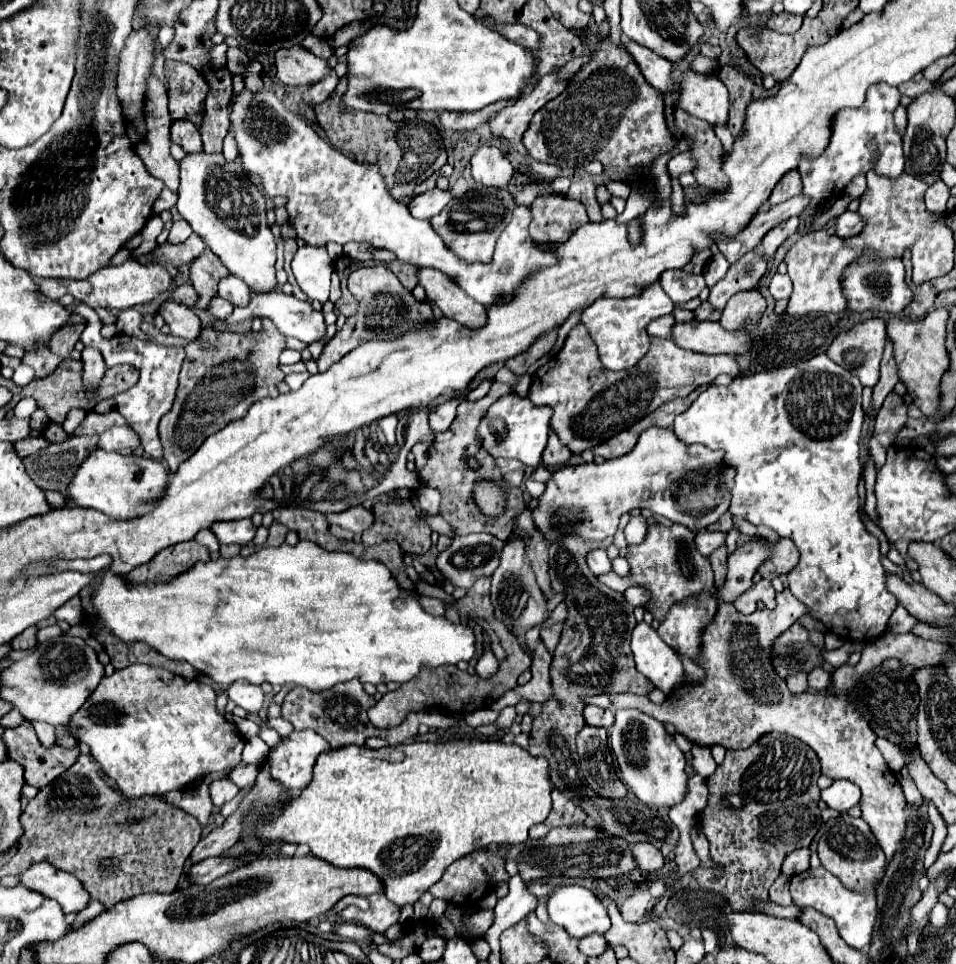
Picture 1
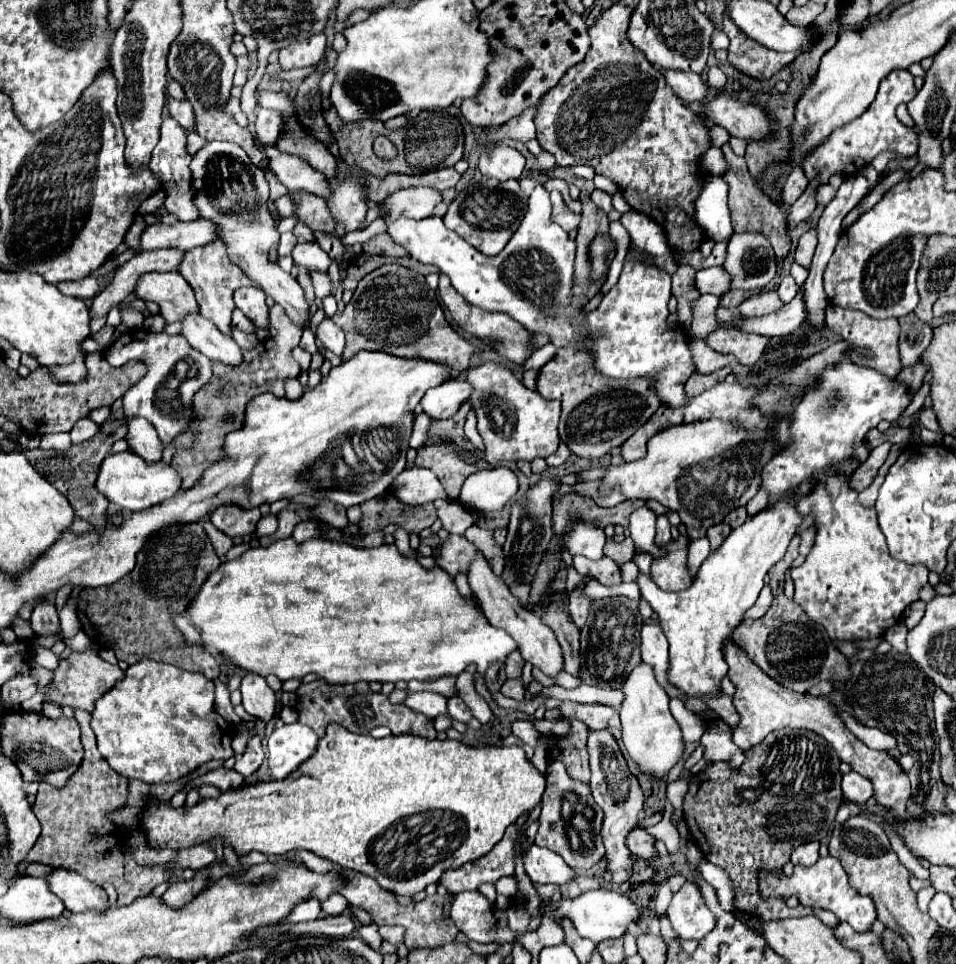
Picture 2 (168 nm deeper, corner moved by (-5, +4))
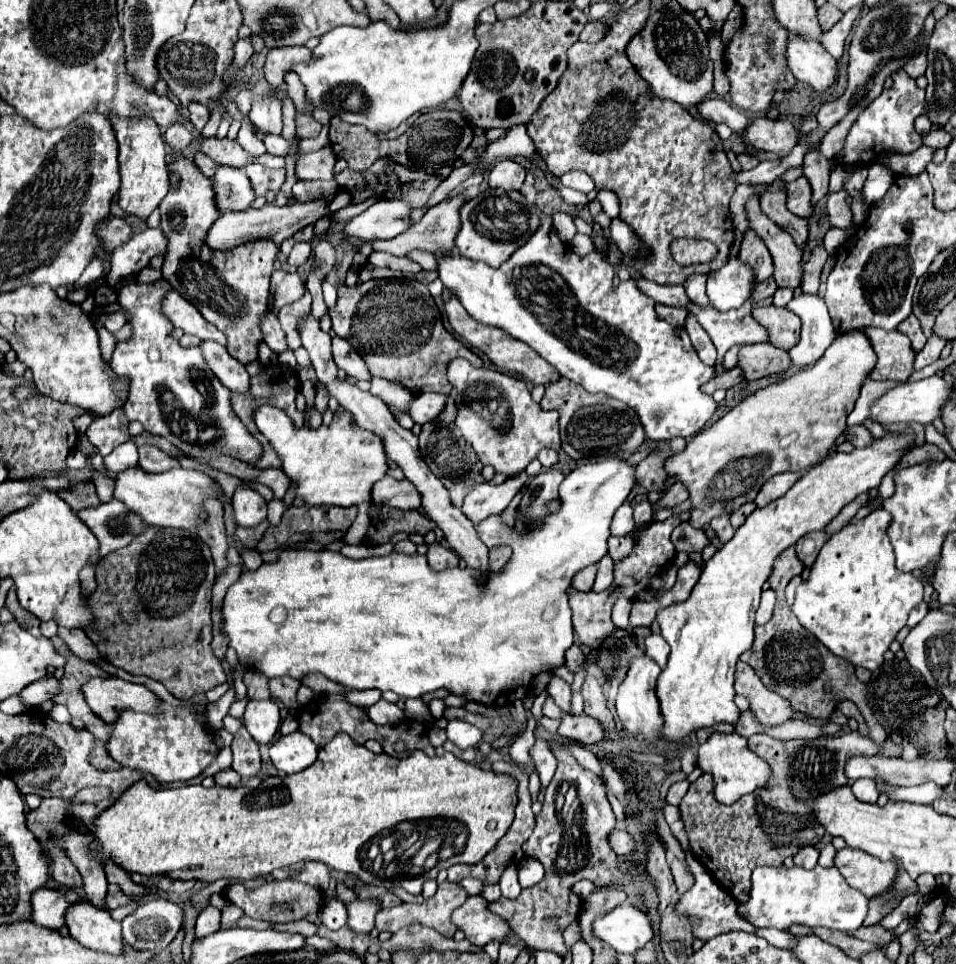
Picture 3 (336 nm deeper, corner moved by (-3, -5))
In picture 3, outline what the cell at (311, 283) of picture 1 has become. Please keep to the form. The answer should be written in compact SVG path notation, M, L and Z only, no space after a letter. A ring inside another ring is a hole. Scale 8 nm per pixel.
M295 244L289 258L287 258L287 262L289 262L289 266L299 268L309 260L309 256L311 256L311 246L309 244Z

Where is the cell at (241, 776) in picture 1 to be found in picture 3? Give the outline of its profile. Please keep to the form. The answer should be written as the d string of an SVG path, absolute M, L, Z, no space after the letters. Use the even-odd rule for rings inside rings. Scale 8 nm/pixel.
M241 728L231 744L233 750L233 764L231 768L239 772L243 778L255 776L261 770L261 756L259 756L259 744L251 738L251 734Z

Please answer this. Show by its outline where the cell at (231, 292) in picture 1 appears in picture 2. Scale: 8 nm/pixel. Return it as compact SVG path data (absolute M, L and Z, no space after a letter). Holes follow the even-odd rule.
M241 287L235 291L235 305L253 321L255 327L269 329L269 307L265 293L255 287Z

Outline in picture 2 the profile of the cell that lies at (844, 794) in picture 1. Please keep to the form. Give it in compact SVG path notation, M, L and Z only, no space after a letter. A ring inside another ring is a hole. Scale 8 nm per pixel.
M849 771L847 775L843 775L841 789L843 789L843 799L849 799L853 803L865 803L873 795L871 781L855 771Z

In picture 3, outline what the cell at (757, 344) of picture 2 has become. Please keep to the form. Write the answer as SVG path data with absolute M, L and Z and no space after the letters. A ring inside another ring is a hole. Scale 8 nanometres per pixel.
M749 344L739 350L739 368L747 380L759 380L767 374L781 372L789 368L791 358L783 348L773 344Z

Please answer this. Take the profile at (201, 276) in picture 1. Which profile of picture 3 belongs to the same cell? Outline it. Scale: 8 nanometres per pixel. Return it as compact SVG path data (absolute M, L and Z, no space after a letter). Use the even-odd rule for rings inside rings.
M177 156L167 164L169 174L179 176L177 186L169 186L167 196L159 204L161 230L169 238L167 258L163 262L163 280L167 280L173 290L187 298L203 318L217 326L227 336L227 352L241 364L257 360L259 336L259 312L267 308L269 298L269 278L273 272L273 260L277 246L271 240L255 240L253 248L239 246L237 250L213 252L203 244L207 228L219 218L215 212L215 192L209 178L195 166L187 156Z

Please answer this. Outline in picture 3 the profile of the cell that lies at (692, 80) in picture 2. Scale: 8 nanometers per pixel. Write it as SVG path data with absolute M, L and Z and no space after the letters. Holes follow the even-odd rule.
M705 98L695 106L697 114L707 122L727 122L733 132L743 134L751 122L747 114L741 114L737 108L727 104L723 98Z

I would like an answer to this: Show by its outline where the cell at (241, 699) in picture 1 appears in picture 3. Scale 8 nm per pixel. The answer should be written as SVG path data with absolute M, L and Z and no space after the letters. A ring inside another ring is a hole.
M271 698L249 700L245 714L243 714L243 722L249 734L255 738L255 742L269 744L279 730L279 722L281 722L279 706Z

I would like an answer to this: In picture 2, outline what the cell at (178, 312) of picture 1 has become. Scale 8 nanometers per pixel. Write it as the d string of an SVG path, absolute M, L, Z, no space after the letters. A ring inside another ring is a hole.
M191 313L183 321L183 337L211 361L235 367L243 359L243 351L239 349L239 345L231 337L223 335L215 323L201 317L199 313Z

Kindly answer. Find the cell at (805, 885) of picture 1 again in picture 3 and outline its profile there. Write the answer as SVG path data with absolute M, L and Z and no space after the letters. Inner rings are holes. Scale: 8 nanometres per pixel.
M799 866L793 868L755 868L753 870L753 886L749 892L749 902L739 906L739 914L749 920L755 928L777 928L787 930L791 924L805 926L825 926L841 932L853 932L861 928L867 916L867 898L845 884L841 872L831 866L815 866L813 870L805 870Z

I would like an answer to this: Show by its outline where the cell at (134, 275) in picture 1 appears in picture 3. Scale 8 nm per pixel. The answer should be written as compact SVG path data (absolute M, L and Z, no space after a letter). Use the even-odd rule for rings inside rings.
M169 290L161 300L161 308L163 308L163 314L169 318L169 322L175 328L181 328L185 334L193 334L201 340L211 338L211 340L217 340L219 344L225 346L223 332L217 330L215 326L211 326L201 316L201 312L189 300L185 300L179 292Z

